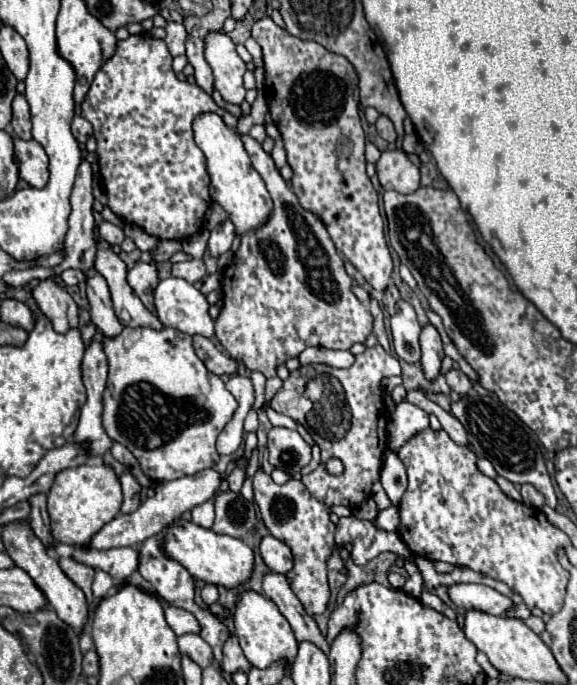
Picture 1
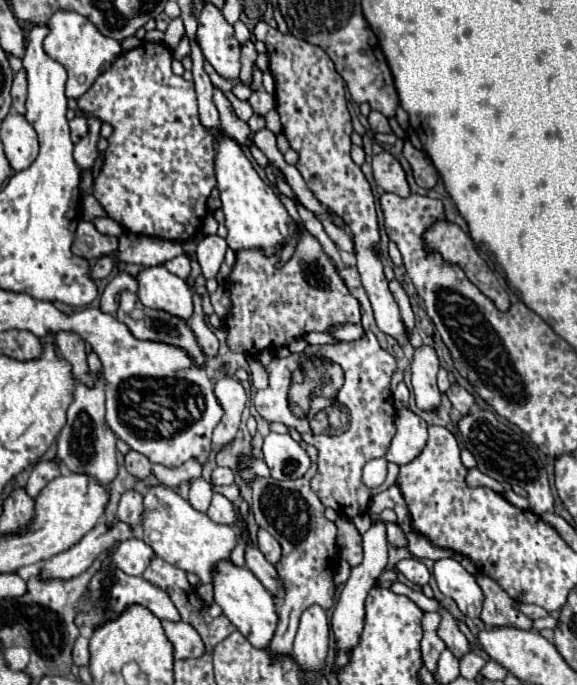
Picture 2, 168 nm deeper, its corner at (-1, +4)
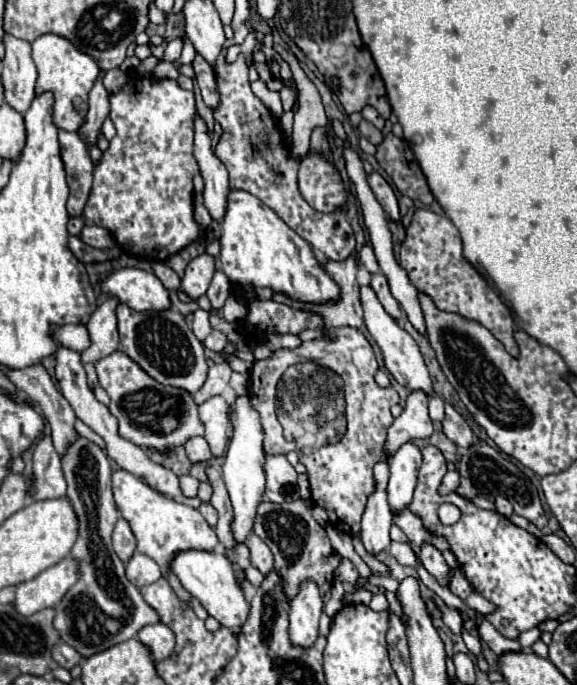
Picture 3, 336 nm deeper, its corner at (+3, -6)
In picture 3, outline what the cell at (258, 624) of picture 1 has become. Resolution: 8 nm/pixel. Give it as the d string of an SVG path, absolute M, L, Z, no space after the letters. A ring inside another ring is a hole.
M185 550L175 554L169 564L169 570L181 580L183 588L201 602L201 606L209 612L209 616L217 618L227 628L241 628L249 614L249 604L245 600L243 588L235 580L235 568L227 556L221 552L205 552L205 550Z

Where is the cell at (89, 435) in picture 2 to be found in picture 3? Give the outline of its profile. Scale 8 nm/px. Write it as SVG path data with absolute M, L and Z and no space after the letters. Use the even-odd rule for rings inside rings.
M79 438L69 446L61 462L67 480L67 498L79 520L79 536L69 552L79 562L79 580L55 606L53 626L61 642L75 648L83 658L89 658L91 654L135 638L143 626L157 624L159 616L127 580L125 566L111 548L111 532L119 516L111 492L111 464L105 452L97 444Z

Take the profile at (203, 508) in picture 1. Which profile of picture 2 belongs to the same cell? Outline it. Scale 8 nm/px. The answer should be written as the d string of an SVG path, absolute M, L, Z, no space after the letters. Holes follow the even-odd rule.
M203 478L191 480L189 504L191 504L195 510L199 510L199 512L207 512L209 502L211 502L211 496L213 496L213 490L211 490L211 484L209 484L209 482L205 482Z

